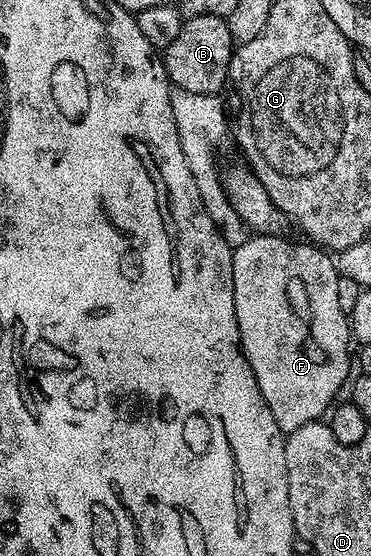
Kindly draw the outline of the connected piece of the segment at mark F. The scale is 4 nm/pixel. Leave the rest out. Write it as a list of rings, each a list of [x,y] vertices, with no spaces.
[[[254,234],[233,248],[233,284],[241,347],[255,373],[255,381],[259,381],[263,401],[275,413],[279,429],[288,433],[299,429],[299,425],[318,422],[334,406],[345,378],[346,383],[350,378],[351,332],[348,314],[339,305],[336,284],[339,276],[334,256],[312,242],[292,243],[285,238],[284,234]]]

